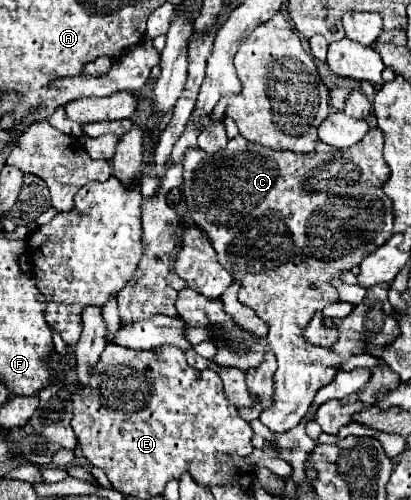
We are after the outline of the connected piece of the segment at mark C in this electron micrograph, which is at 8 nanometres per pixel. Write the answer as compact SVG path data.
M371 128L367 132L367 136L357 142L355 146L349 146L349 148L331 148L327 144L323 144L321 140L315 142L315 148L307 154L295 154L295 152L273 152L273 148L265 148L263 144L257 144L257 142L247 142L241 134L237 134L233 140L229 140L227 148L225 150L219 150L215 154L209 154L201 148L189 148L187 152L183 152L183 198L187 202L187 210L191 214L191 220L203 228L207 232L207 236L211 238L211 244L217 252L217 258L219 262L229 270L233 272L233 278L241 282L241 290L239 290L239 302L249 306L261 320L265 320L269 324L269 334L267 334L267 340L269 340L269 346L277 358L277 372L275 372L275 394L273 394L273 404L269 408L265 408L259 416L259 420L271 430L271 432L287 432L291 428L295 428L301 418L307 414L309 406L313 404L313 398L317 394L319 388L331 384L335 380L335 374L339 370L345 370L345 372L351 372L359 366L365 366L365 368L373 368L373 364L377 364L377 358L371 356L371 354L355 354L351 356L349 360L343 360L331 350L331 348L321 348L321 346L315 346L311 342L307 342L303 338L303 330L305 326L311 322L313 314L323 310L327 304L331 302L339 302L339 290L335 286L335 280L341 278L343 272L359 266L363 262L363 258L367 258L369 254L373 254L381 244L385 244L391 236L393 236L393 202L389 196L385 196L383 192L383 184L387 182L389 178L389 166L383 158L383 132L379 128Z

